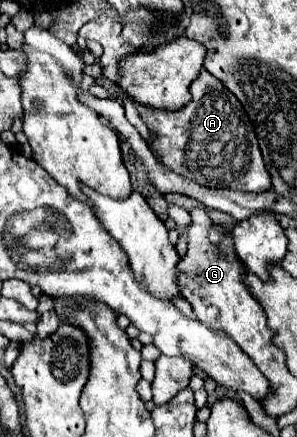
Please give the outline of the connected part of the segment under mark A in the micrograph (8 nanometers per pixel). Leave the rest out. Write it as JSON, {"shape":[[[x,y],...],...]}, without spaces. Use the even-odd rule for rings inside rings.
{"shape":[[[201,70],[199,78],[191,84],[191,94],[193,100],[177,112],[163,112],[135,104],[141,120],[151,132],[153,148],[163,164],[175,174],[207,188],[231,188],[241,192],[269,190],[271,180],[253,126],[235,94],[225,90],[225,86],[207,70]]]}

